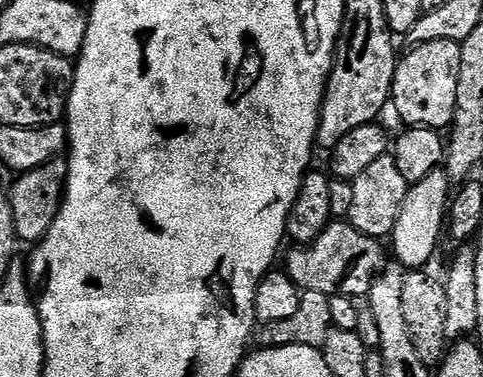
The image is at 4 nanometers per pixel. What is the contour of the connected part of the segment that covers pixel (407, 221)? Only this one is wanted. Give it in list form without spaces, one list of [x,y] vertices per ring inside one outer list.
[[[440,168],[429,172],[425,180],[414,183],[405,196],[405,204],[401,204],[401,216],[397,216],[395,231],[389,242],[395,245],[393,258],[408,271],[426,267],[426,262],[435,254],[439,246],[439,237],[445,234],[445,219],[449,214],[449,203],[453,197],[453,183],[446,169]]]

